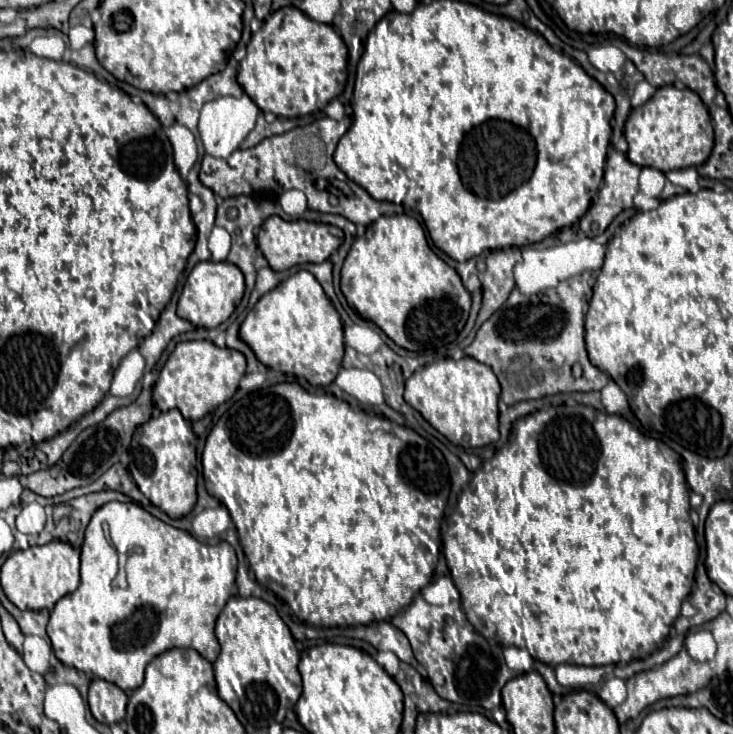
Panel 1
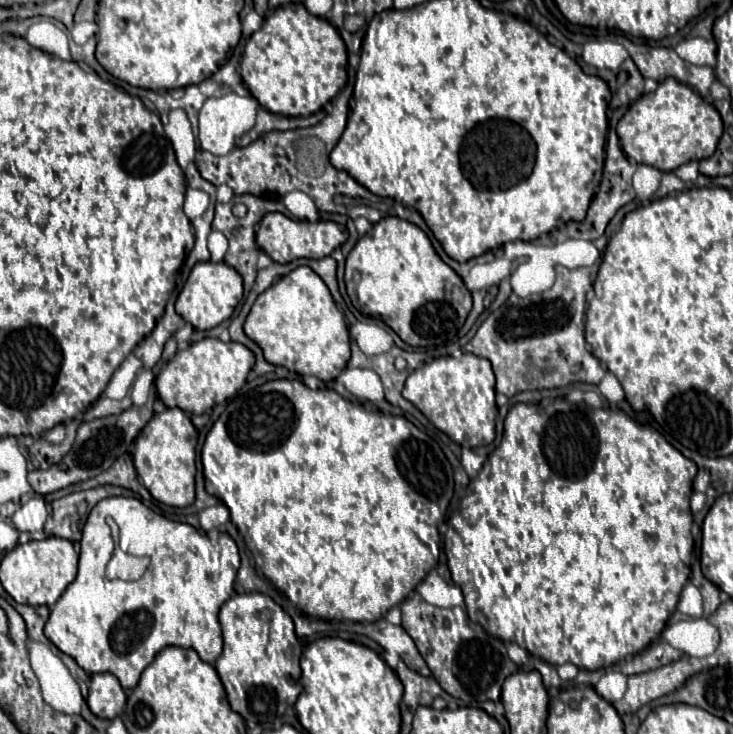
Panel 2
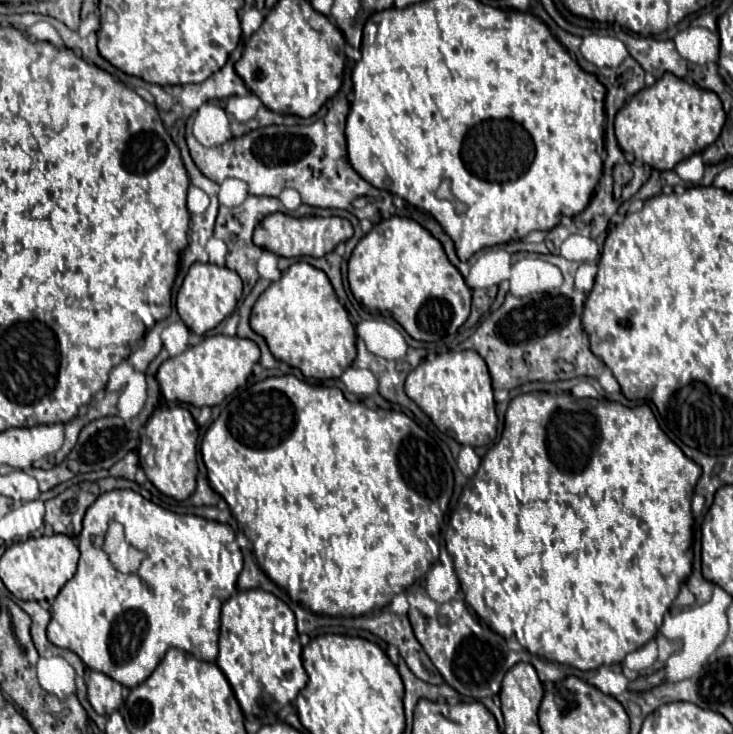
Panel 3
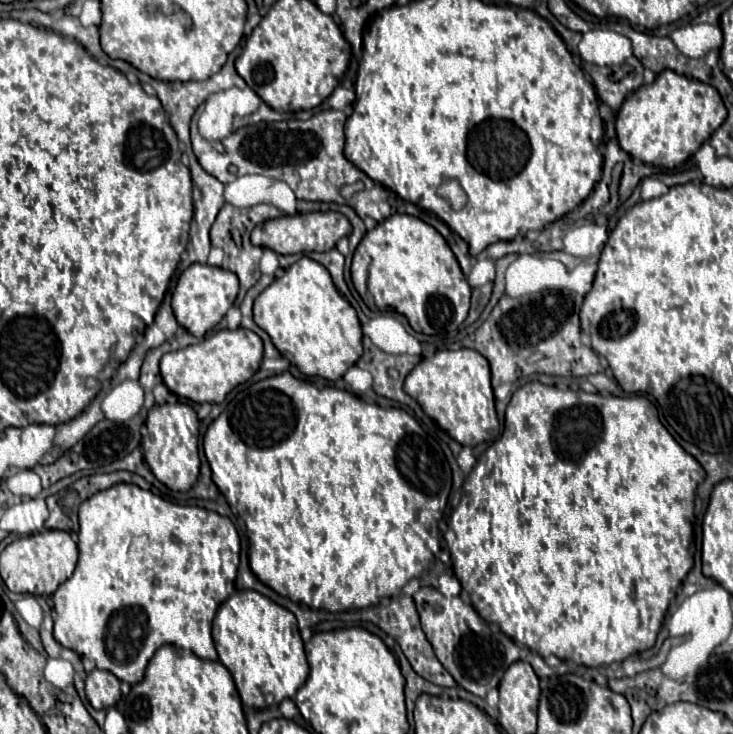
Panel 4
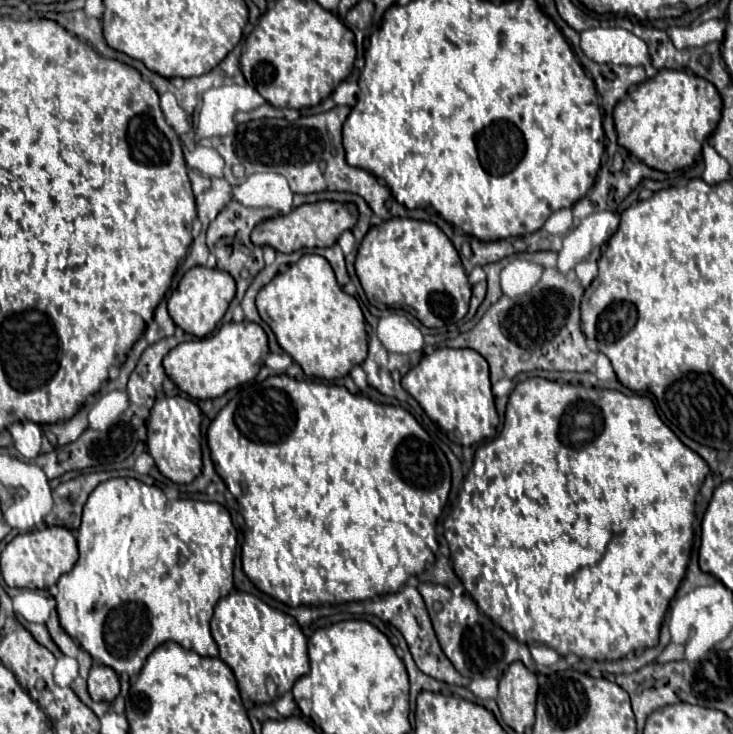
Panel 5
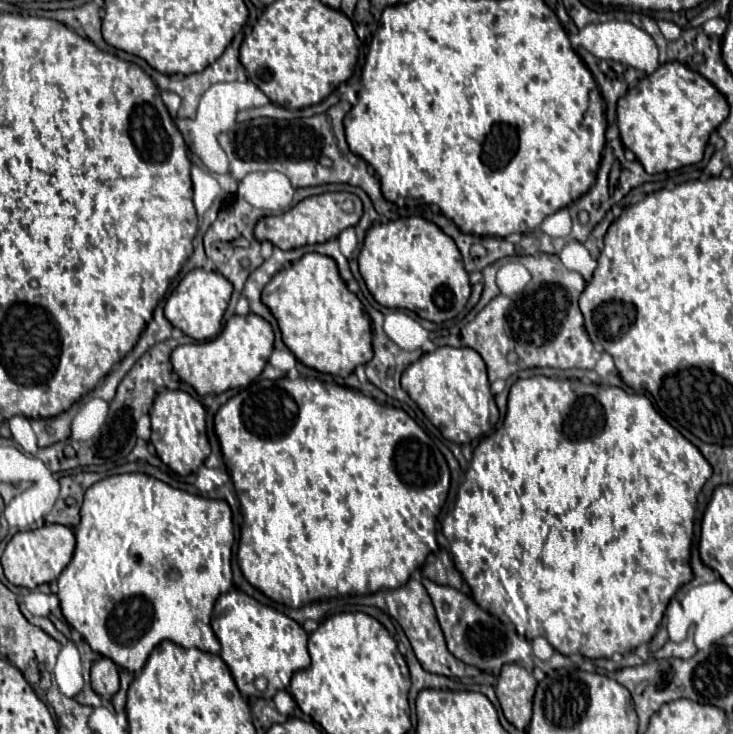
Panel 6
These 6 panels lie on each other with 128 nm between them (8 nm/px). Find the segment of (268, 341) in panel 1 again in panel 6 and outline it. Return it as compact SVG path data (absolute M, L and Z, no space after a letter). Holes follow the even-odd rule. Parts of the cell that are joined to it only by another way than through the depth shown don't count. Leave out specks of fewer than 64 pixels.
M304 254L266 284L262 300L276 316L284 344L302 364L344 378L356 366L372 360L370 316L358 296L348 290L330 256Z

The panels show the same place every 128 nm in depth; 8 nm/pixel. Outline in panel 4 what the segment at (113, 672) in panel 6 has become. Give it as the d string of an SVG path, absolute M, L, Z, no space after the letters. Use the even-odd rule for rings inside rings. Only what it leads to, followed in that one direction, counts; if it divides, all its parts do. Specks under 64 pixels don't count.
M94 668L86 678L86 698L96 710L114 706L120 700L120 680L108 670Z

